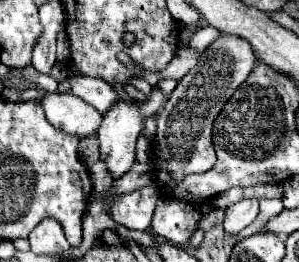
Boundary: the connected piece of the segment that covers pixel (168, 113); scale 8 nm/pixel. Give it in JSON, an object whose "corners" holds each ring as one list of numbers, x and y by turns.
{"corners":[[221,34,205,52,201,52,197,66,193,66,181,78,181,82,169,96,167,104,163,106,163,110,157,112,155,148,157,148,159,158,167,162,165,170,171,174,171,178,175,182,181,182,187,174,203,174,213,168,213,164,217,160,215,148,213,148,213,122,219,116,219,112,223,110,223,106,227,104,227,100,233,96,233,92,247,80,253,66,255,66,255,54,253,54,251,46,247,46,247,42,243,42,243,38]]}

